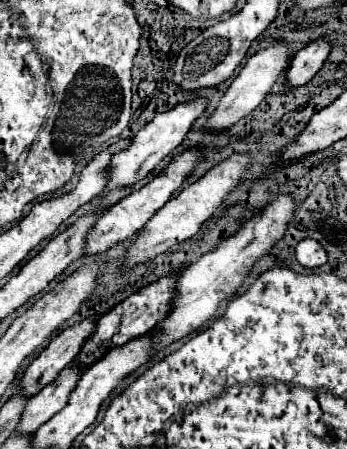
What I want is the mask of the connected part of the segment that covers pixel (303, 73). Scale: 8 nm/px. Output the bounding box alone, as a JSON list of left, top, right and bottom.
[286,38,330,88]

